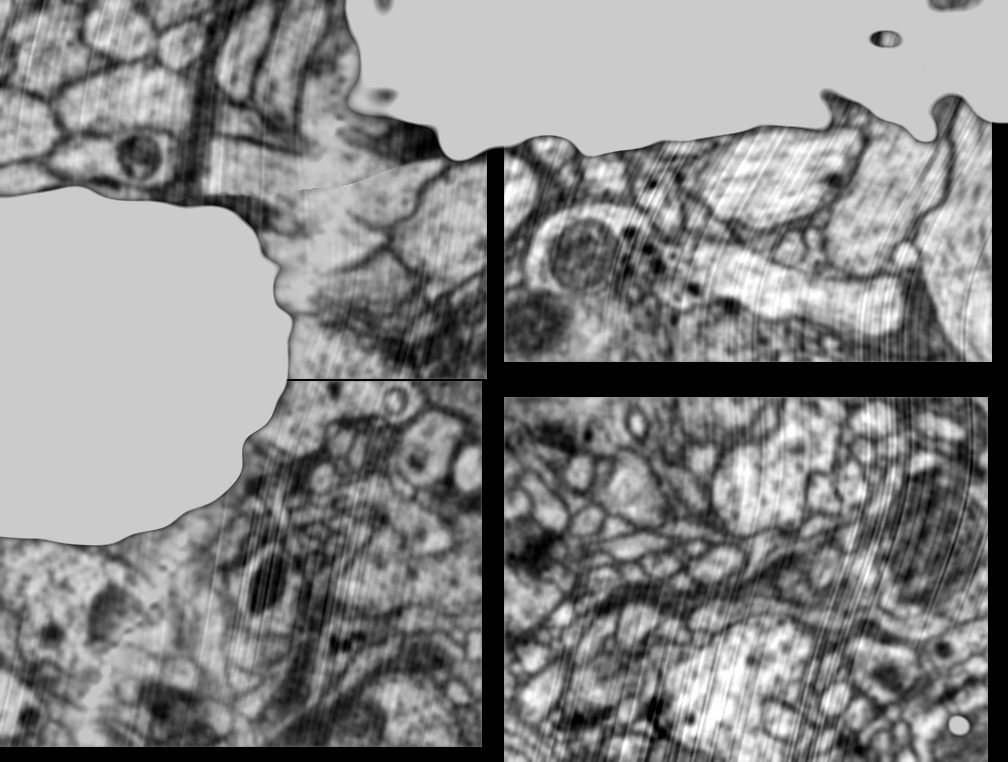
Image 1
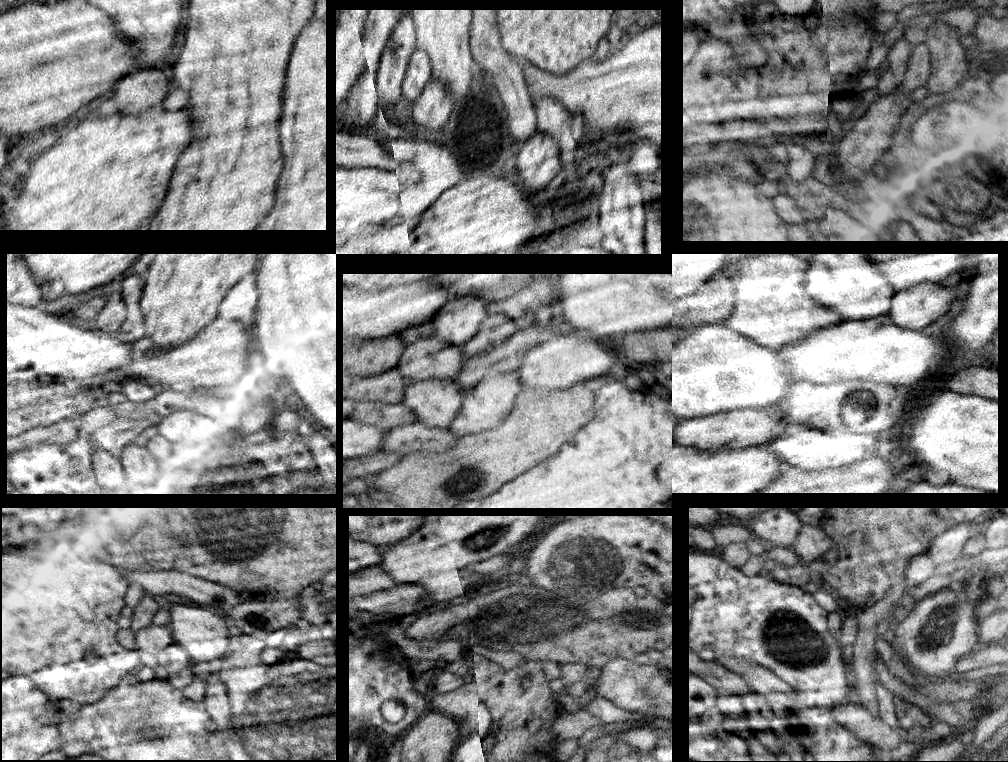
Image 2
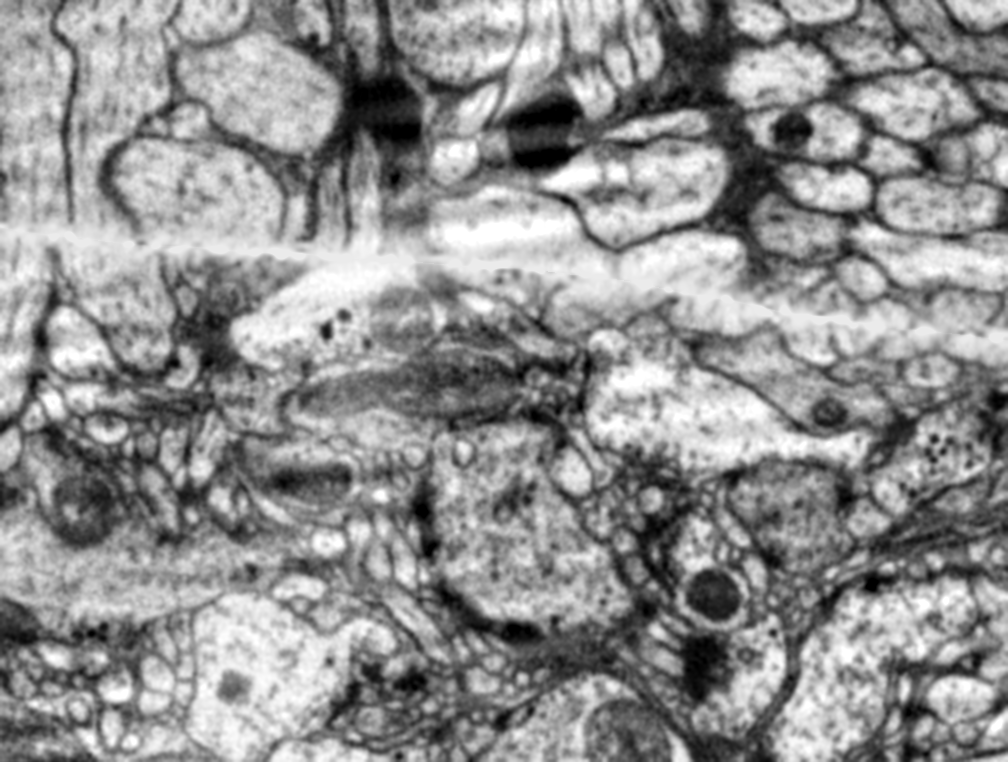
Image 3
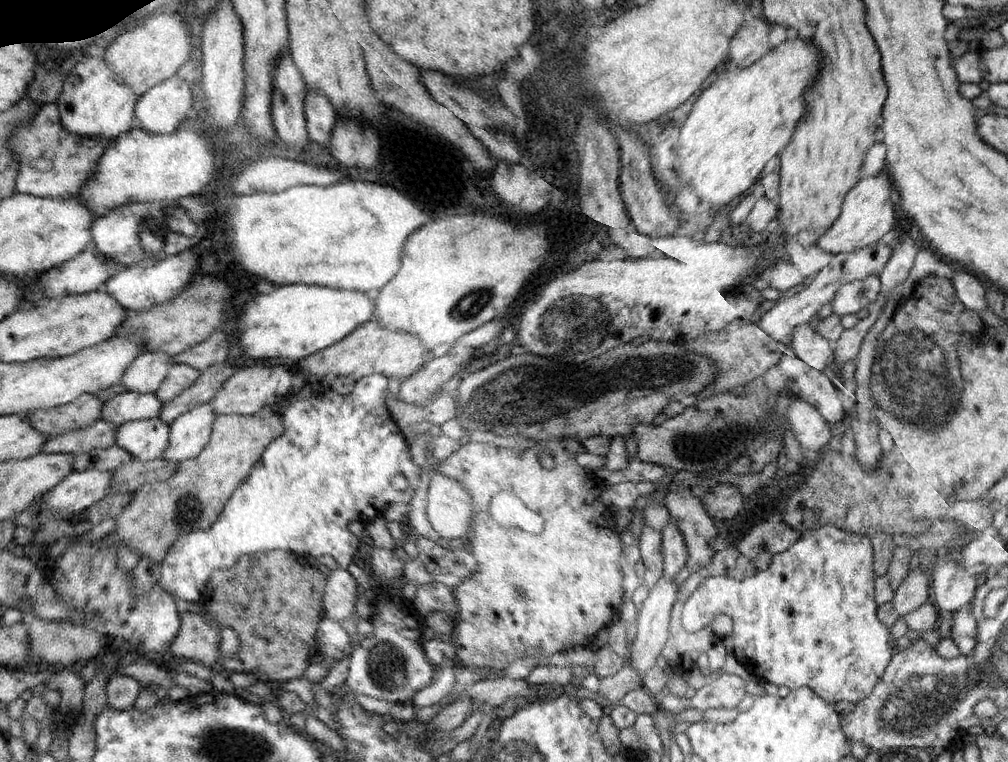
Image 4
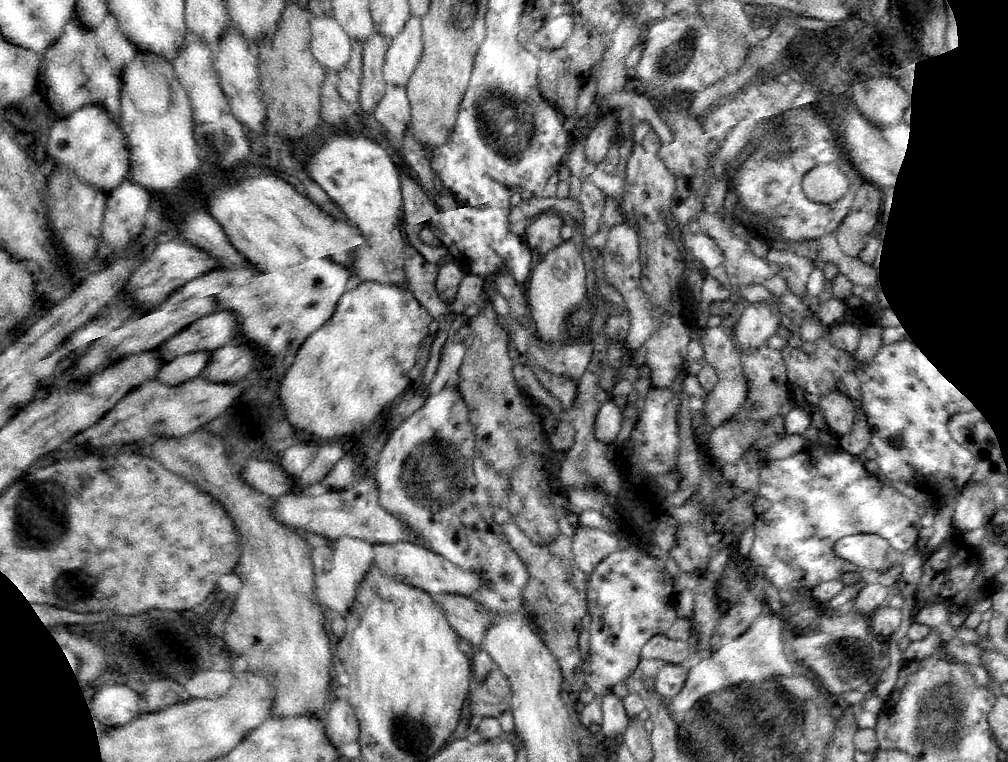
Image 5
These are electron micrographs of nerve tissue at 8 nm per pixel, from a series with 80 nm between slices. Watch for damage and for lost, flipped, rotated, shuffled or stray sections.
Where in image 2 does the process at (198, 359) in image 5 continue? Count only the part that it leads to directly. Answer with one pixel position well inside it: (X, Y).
(418, 75)

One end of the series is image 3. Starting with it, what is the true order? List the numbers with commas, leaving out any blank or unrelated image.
3, 4, 2, 1, 5

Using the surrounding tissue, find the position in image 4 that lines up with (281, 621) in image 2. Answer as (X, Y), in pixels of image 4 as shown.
(998, 506)

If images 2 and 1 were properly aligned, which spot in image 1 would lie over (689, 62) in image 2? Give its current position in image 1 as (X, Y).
(365, 551)

